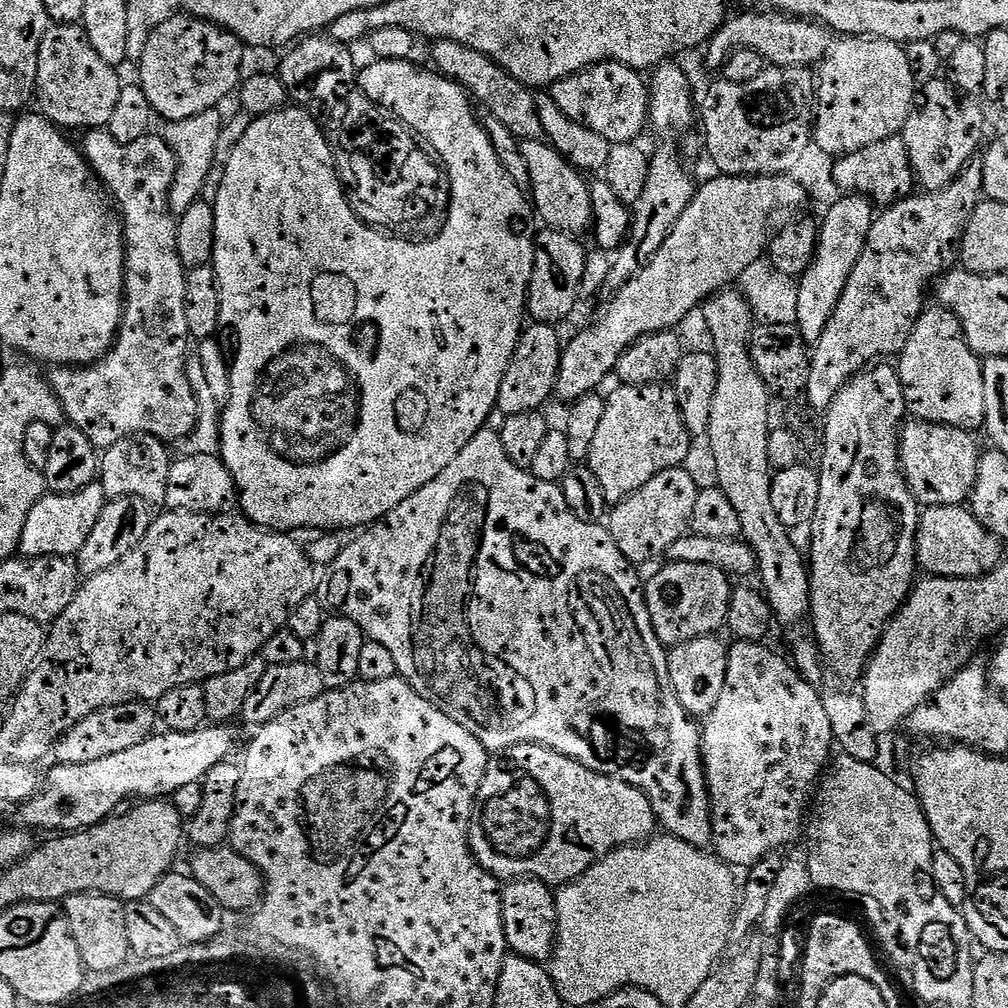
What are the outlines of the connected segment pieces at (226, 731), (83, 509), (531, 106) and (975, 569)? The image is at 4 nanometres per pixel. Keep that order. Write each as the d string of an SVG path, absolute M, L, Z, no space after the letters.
M205 726L193 732L161 731L154 734L146 742L138 746L130 746L130 750L121 750L118 754L110 754L110 758L98 758L98 762L82 762L82 766L73 764L56 764L45 775L42 787L35 796L21 804L18 817L25 829L53 828L53 833L67 834L82 832L85 828L93 828L95 824L109 819L117 811L123 800L131 796L136 798L172 798L175 792L196 784L200 779L211 777L214 766L225 763L232 752L232 732L228 726Z
M99 482L71 494L45 494L26 518L19 551L24 556L75 557L86 546L86 538L90 538L90 530L94 530L94 522L98 522L105 503L106 493Z
M439 41L433 47L432 56L434 62L436 58L441 75L459 84L478 104L484 104L494 114L493 119L504 124L519 141L539 141L545 135L535 93L518 82L504 67L477 51L448 41Z
M932 506L923 513L921 538L918 542L922 560L940 578L979 578L996 571L1002 563L1001 541L982 526L964 506Z

